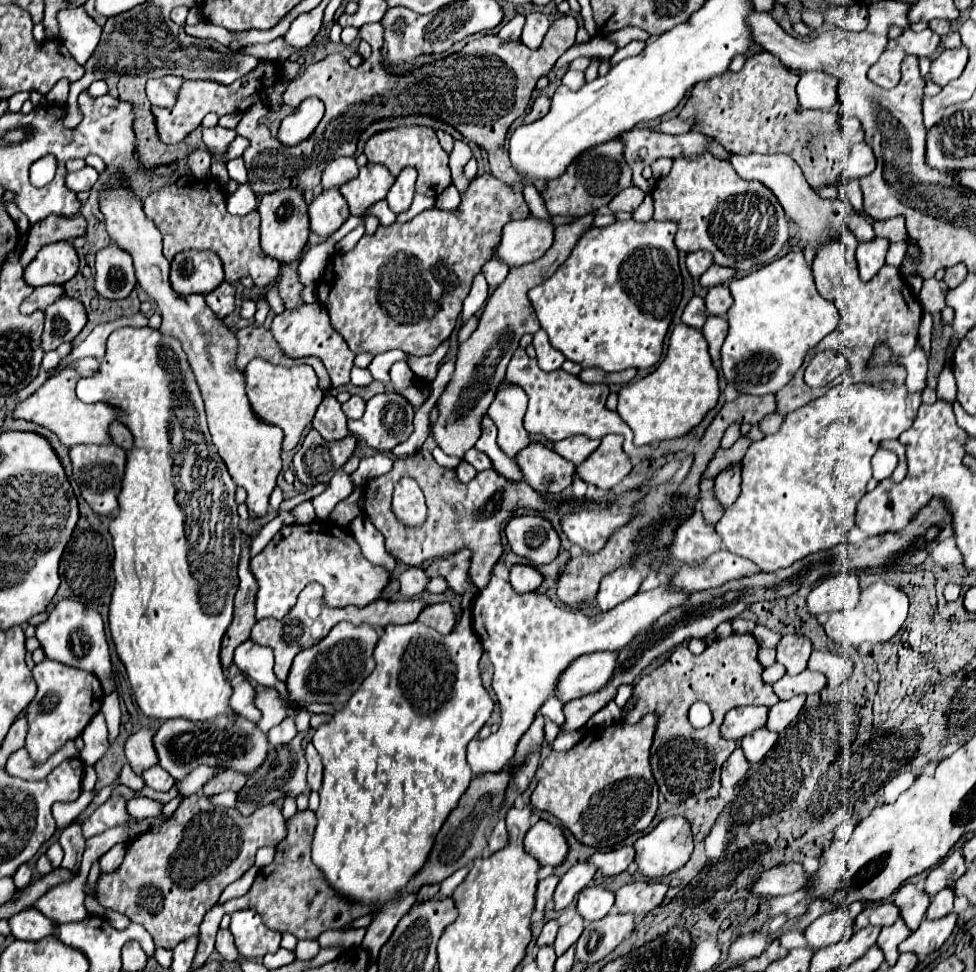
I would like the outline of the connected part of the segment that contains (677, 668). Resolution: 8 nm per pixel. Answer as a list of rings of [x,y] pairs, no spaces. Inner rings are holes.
[[[733,633],[725,639],[717,639],[707,645],[701,655],[693,655],[687,645],[679,645],[663,665],[643,675],[639,683],[633,685],[637,705],[627,713],[625,721],[637,723],[647,713],[659,715],[651,747],[651,769],[665,801],[681,803],[687,797],[705,797],[705,801],[717,797],[721,787],[721,767],[739,747],[739,741],[721,737],[725,713],[739,705],[773,707],[779,701],[771,685],[761,679],[763,667],[757,661],[757,651],[759,645],[751,633]],[[695,701],[705,701],[713,713],[711,725],[703,729],[693,729],[687,719],[687,711]]]

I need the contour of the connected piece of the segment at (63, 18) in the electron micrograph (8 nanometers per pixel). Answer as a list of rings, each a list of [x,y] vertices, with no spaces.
[[[83,7],[59,11],[59,27],[61,43],[79,65],[85,65],[99,43],[101,27],[83,11]]]

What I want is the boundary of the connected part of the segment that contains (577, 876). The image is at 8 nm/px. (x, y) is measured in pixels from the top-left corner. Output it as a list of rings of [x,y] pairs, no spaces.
[[[589,861],[577,863],[575,867],[571,867],[555,889],[555,911],[565,909],[575,899],[575,895],[591,883],[591,879],[595,877],[595,871],[597,871],[595,865]]]

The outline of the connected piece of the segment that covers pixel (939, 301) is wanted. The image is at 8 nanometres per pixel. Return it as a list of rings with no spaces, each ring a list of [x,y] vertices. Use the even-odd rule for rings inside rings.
[[[925,279],[918,297],[923,311],[931,314],[941,312],[946,307],[945,295],[948,289],[943,280]]]

